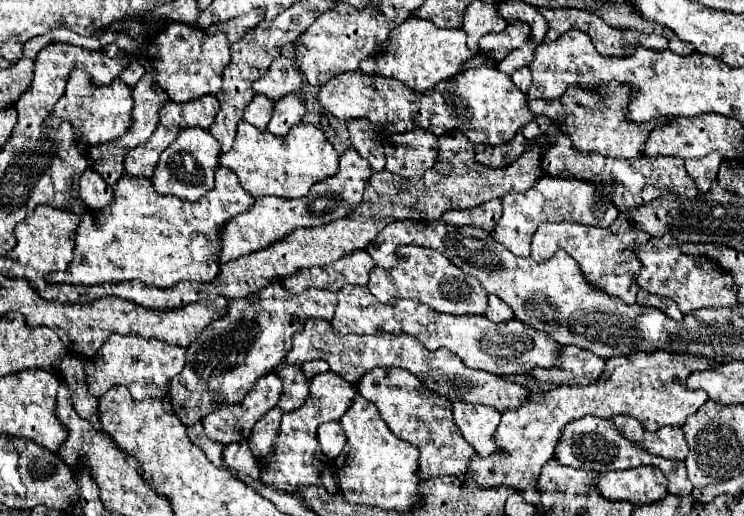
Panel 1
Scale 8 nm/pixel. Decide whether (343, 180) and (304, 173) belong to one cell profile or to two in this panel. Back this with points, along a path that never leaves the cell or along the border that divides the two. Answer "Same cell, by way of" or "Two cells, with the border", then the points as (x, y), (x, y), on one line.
Two cells, with the border (256, 198), (274, 196), (284, 199), (297, 199), (305, 197), (314, 185), (338, 173), (339, 156)

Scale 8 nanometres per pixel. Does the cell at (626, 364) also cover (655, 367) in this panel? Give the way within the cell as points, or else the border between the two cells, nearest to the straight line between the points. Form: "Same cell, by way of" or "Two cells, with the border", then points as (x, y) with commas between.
Same cell, by way of (640, 364)

